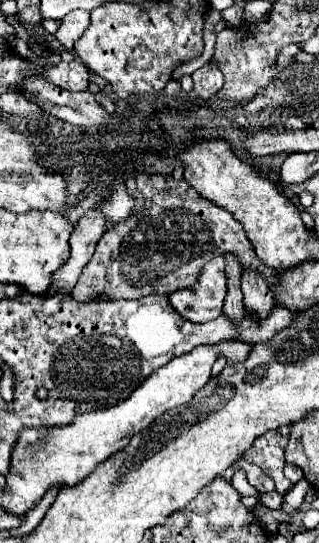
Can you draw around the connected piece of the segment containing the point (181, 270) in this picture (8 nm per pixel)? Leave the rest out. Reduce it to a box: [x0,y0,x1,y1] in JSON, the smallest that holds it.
[72,174,278,302]

